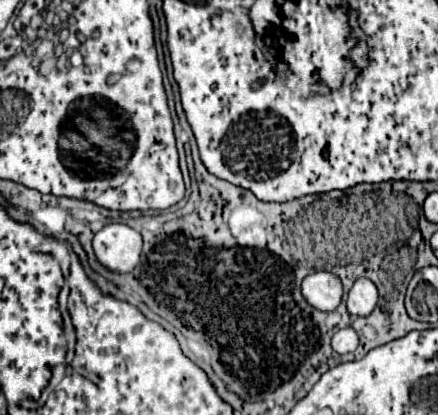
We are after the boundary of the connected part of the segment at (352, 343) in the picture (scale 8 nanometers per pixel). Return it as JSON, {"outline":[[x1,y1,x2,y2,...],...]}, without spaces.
{"outline":[[347,327,347,329,339,329,335,335,333,335,333,341,331,341,331,347,337,351,337,353,353,353,357,347,359,347,359,335,355,333,355,329]]}

